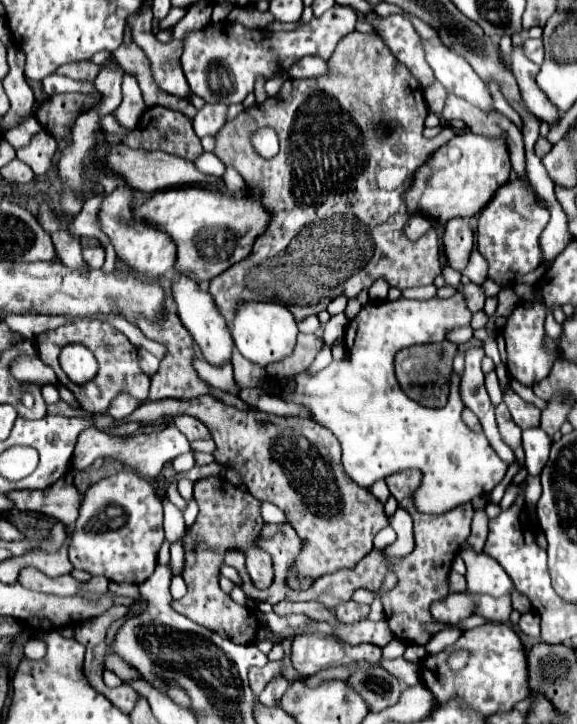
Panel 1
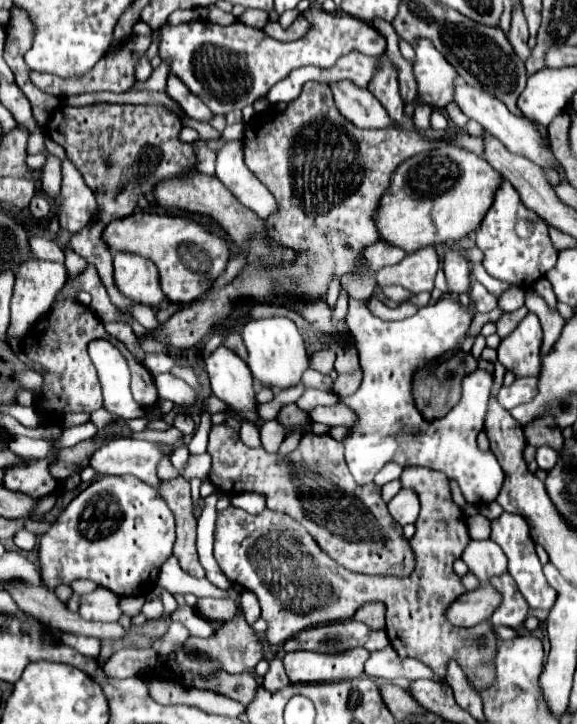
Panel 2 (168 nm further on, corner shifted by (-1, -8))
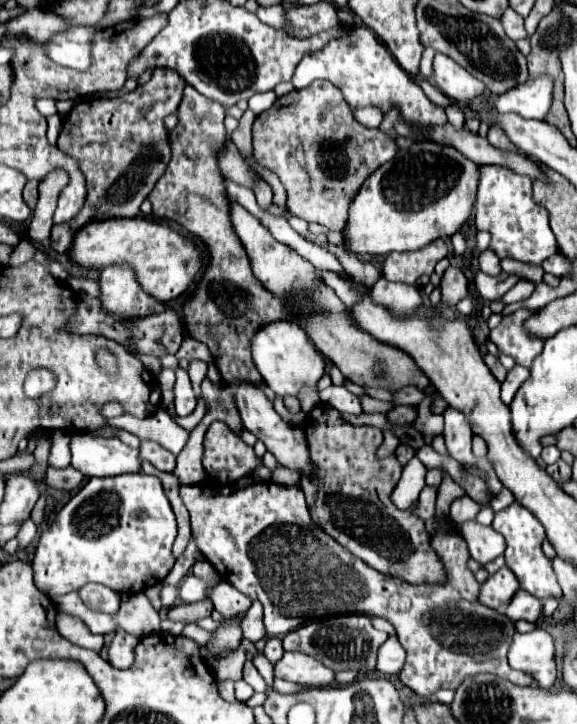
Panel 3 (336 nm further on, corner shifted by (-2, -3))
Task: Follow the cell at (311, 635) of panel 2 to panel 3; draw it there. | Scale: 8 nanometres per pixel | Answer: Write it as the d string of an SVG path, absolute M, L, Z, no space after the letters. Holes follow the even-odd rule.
M342 614L326 620L310 622L290 634L284 636L284 650L298 650L312 658L318 658L324 666L330 666L334 672L354 670L358 676L372 674L376 670L378 648L386 642L388 634L378 632L372 626L372 618L368 614Z

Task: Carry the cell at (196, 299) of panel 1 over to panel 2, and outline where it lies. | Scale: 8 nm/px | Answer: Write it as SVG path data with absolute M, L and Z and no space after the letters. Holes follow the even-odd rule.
M219 345L205 359L213 395L231 405L243 419L257 421L253 375L247 363L225 345Z

